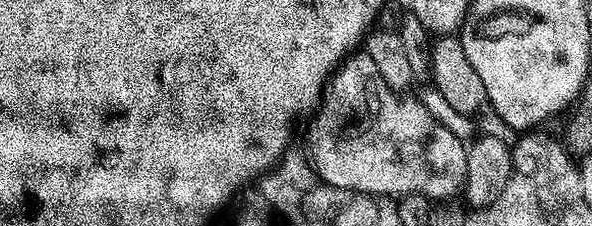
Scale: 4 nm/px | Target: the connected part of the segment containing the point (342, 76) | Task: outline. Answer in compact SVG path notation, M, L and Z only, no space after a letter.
M359 49L347 55L343 62L332 71L331 77L327 80L323 94L319 96L319 102L314 108L311 117L311 124L307 127L305 152L314 174L324 183L333 185L337 189L345 189L360 195L373 195L376 197L384 197L383 195L395 195L394 197L424 195L425 198L432 201L454 200L456 198L455 194L458 196L463 190L465 185L465 165L467 164L467 147L465 143L457 138L451 129L433 117L433 114L429 113L428 109L419 102L418 98L411 96L410 99L407 93L400 93L396 88L388 85L385 77L381 77L381 73L377 69L377 61L373 61L373 57L368 55L366 50Z

